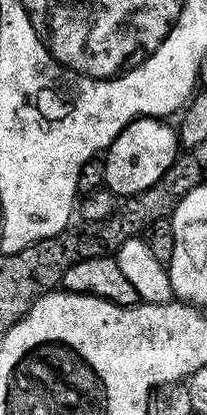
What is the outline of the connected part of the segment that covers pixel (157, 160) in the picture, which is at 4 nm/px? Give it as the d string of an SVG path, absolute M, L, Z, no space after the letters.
M149 117L146 119L135 119L114 137L114 141L108 146L104 160L104 187L112 191L118 197L137 195L174 165L177 155L181 154L180 136L177 128L172 127L171 122L165 121L160 117Z

